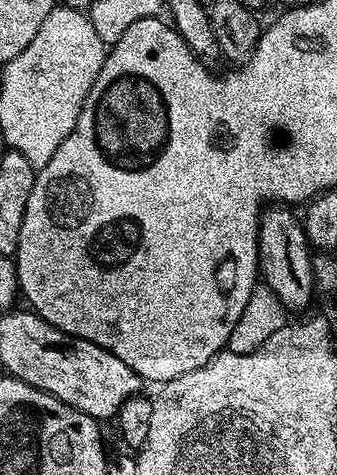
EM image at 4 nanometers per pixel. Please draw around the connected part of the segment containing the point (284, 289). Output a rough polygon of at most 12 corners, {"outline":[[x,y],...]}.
{"outline":[[270,207],[258,223],[258,267],[283,309],[316,294],[299,214]]}

